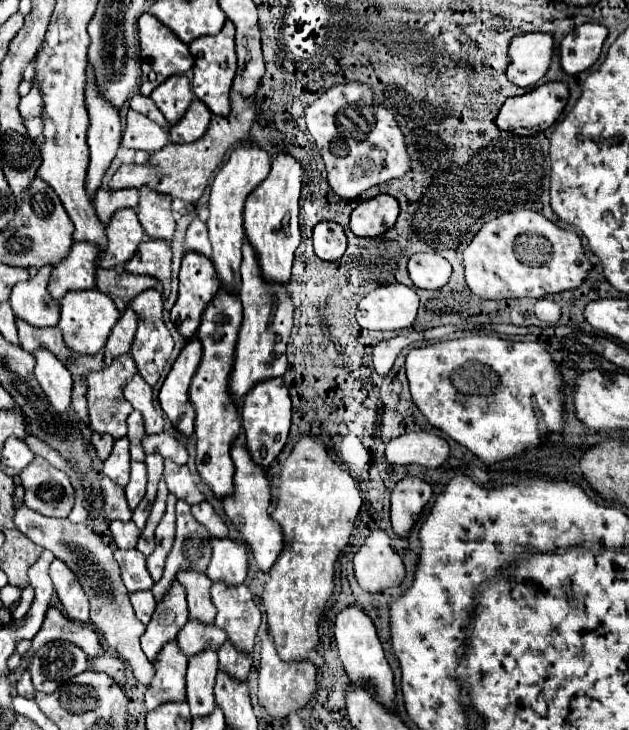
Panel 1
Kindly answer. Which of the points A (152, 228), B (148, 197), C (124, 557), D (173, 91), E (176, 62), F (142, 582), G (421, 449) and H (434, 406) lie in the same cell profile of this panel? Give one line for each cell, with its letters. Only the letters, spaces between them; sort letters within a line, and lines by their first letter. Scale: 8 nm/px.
A B
C F
D
E
G
H

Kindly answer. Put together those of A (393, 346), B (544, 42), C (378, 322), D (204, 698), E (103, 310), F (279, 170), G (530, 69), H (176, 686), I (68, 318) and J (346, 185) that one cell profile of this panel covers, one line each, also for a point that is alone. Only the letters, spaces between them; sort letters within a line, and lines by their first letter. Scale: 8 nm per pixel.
A
B G
C
D
E I
F
H
J

